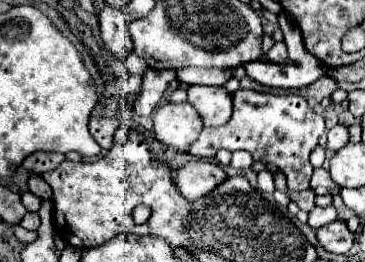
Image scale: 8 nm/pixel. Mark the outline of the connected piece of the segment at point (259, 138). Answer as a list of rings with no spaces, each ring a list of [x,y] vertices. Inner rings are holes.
[[[239,88],[233,94],[233,114],[227,124],[217,128],[203,128],[199,138],[189,146],[189,154],[201,160],[211,160],[217,150],[225,148],[229,152],[245,150],[253,156],[253,160],[259,160],[263,164],[277,166],[287,176],[287,188],[291,192],[303,192],[309,188],[309,178],[313,172],[313,166],[309,162],[311,150],[319,144],[321,136],[325,134],[325,120],[321,114],[317,114],[313,108],[309,108],[307,100],[297,94],[265,94],[257,90],[243,90]]]

